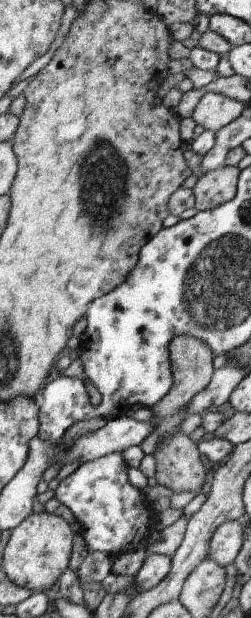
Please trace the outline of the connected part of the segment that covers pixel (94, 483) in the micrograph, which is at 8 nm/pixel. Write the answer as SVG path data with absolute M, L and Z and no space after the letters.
M115 450L80 464L68 477L62 478L53 491L53 497L73 513L89 551L98 550L114 557L144 548L148 535L155 534L154 522L157 516L142 492L128 482L129 467L121 452Z

